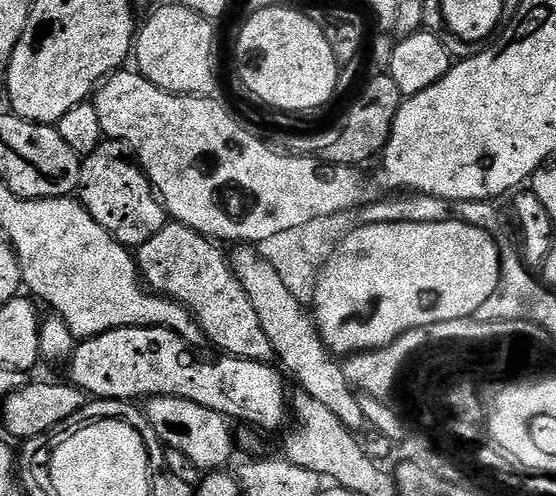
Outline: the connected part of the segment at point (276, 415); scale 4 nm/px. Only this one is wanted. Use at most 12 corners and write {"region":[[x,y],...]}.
{"region":[[167,327],[81,340],[96,399],[196,401],[259,432],[292,415],[270,361],[205,359]]}

